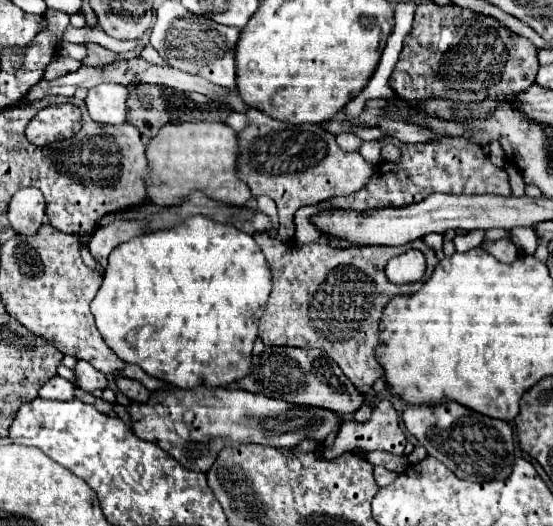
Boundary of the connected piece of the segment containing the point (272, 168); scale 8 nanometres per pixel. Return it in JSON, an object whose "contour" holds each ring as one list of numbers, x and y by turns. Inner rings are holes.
{"contour":[[248,109,248,127,238,133,238,163,236,163,236,173,238,179,244,181,252,191,258,195,264,193,264,177,280,177,280,175,290,175,300,183,300,187,306,187,306,191,314,197,314,201,326,201,330,197,340,197,340,195,350,195,360,191,368,179,374,173,374,167,364,161,360,153,346,153,338,147,336,135,328,133,322,125,290,125,276,121,268,115,264,115,258,109]]}

